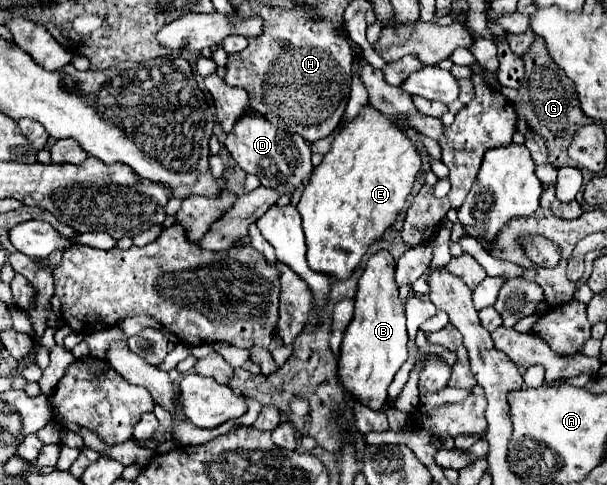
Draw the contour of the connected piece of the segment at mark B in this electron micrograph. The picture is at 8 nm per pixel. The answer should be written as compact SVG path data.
M387 250L369 256L367 266L359 278L355 294L355 314L349 322L339 354L339 382L359 402L381 408L387 400L387 388L395 372L407 360L407 328L405 328L405 302L399 298L395 284L395 260Z

